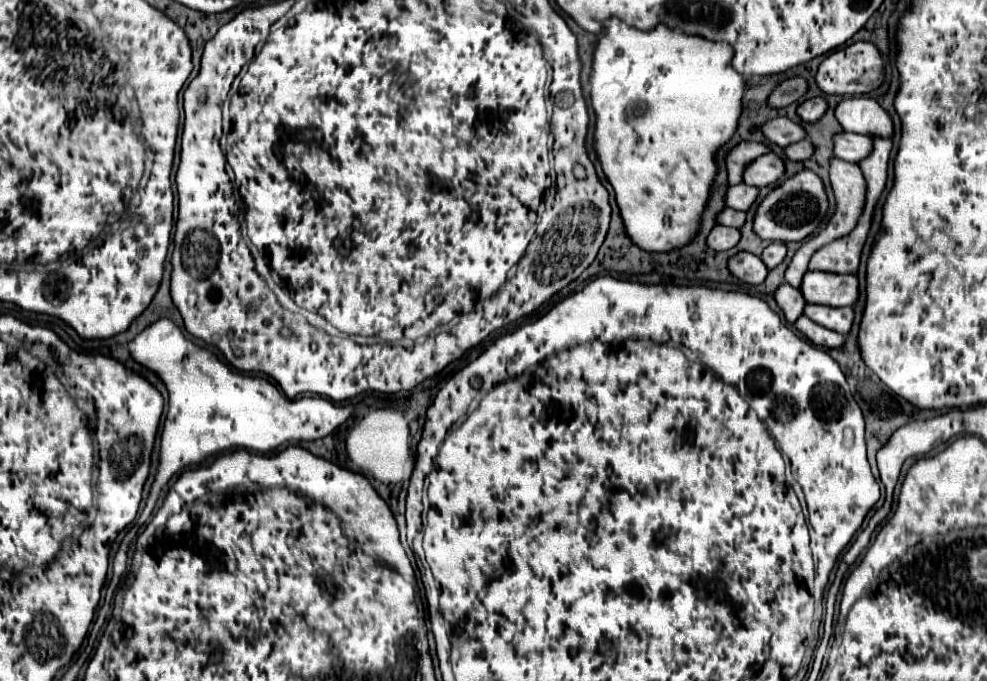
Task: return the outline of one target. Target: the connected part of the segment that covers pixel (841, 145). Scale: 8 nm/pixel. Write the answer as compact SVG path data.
M838 132L832 138L834 142L834 156L846 162L858 162L866 158L872 150L872 138L852 132Z

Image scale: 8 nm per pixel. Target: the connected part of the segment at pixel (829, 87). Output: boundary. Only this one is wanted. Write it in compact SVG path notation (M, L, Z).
M854 42L846 48L840 48L832 52L826 60L822 60L814 82L824 94L840 94L840 96L852 96L852 94L864 94L872 88L882 84L882 58L874 44L870 42Z

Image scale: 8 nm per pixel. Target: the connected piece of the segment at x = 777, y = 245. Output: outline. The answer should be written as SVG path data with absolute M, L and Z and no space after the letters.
M770 242L764 252L760 254L762 262L768 266L768 268L776 268L786 256L786 246L782 242Z

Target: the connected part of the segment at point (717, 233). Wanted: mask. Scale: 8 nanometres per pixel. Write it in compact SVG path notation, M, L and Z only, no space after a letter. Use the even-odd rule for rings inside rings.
M714 226L706 238L706 244L712 250L730 250L736 246L740 240L740 230L738 228L728 228L728 226Z

